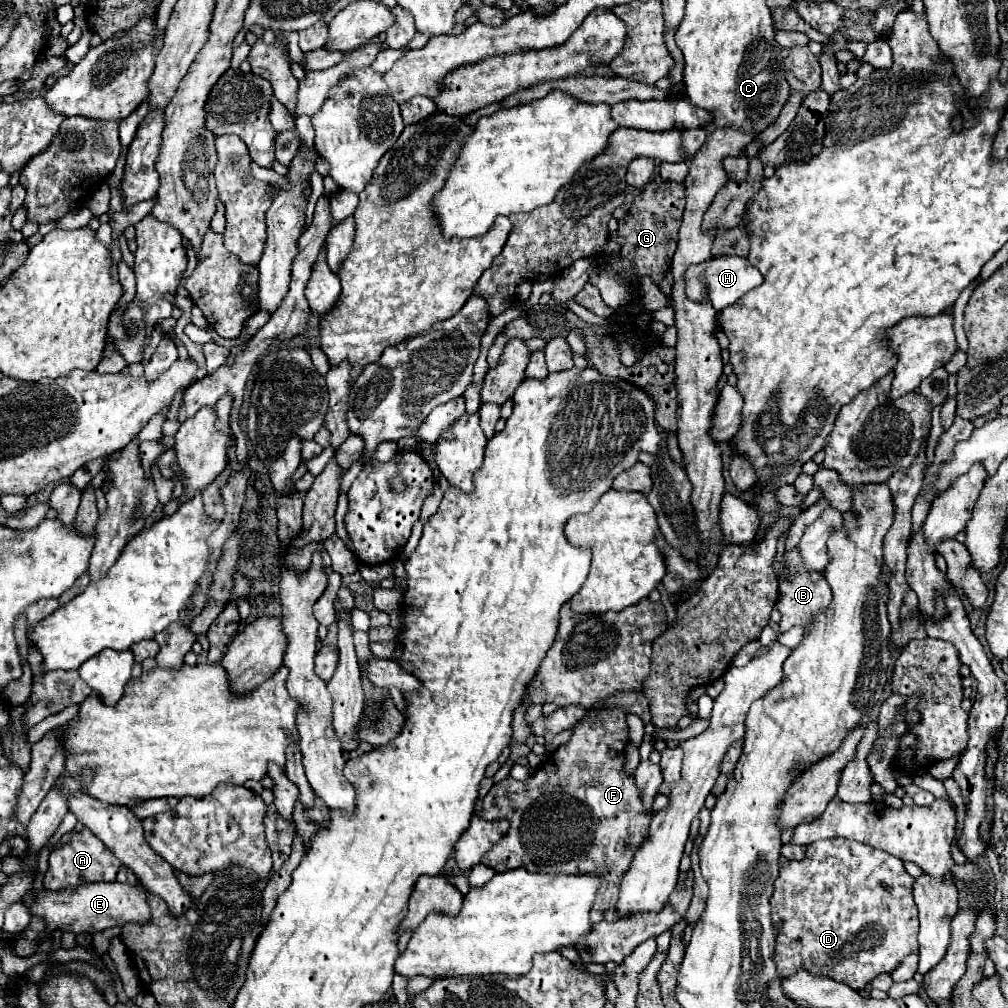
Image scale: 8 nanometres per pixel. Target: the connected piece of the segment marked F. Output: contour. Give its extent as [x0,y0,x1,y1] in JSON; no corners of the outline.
[475,696,653,922]

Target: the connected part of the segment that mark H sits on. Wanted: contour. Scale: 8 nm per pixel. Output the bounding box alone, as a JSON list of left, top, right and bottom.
[687,256,763,312]

